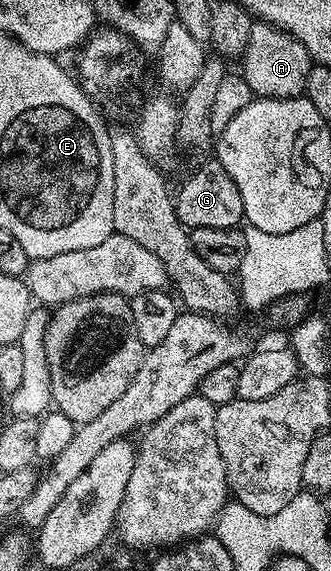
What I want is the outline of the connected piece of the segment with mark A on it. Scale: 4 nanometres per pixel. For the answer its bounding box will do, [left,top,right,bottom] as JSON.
[240,20,312,99]

